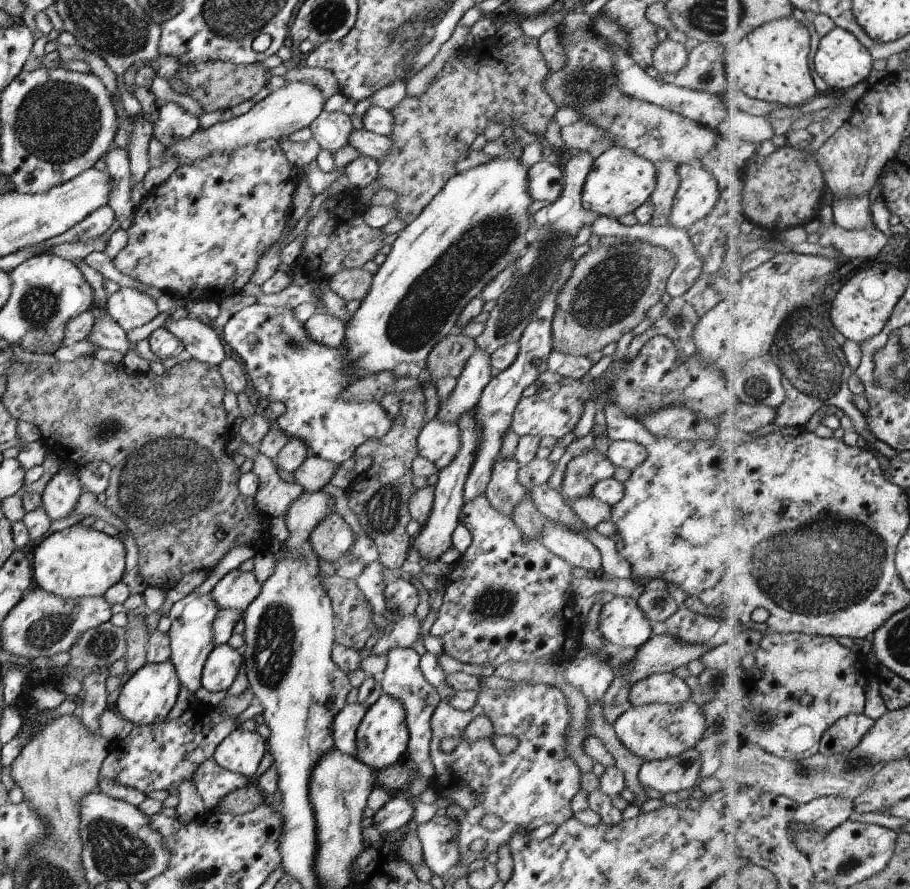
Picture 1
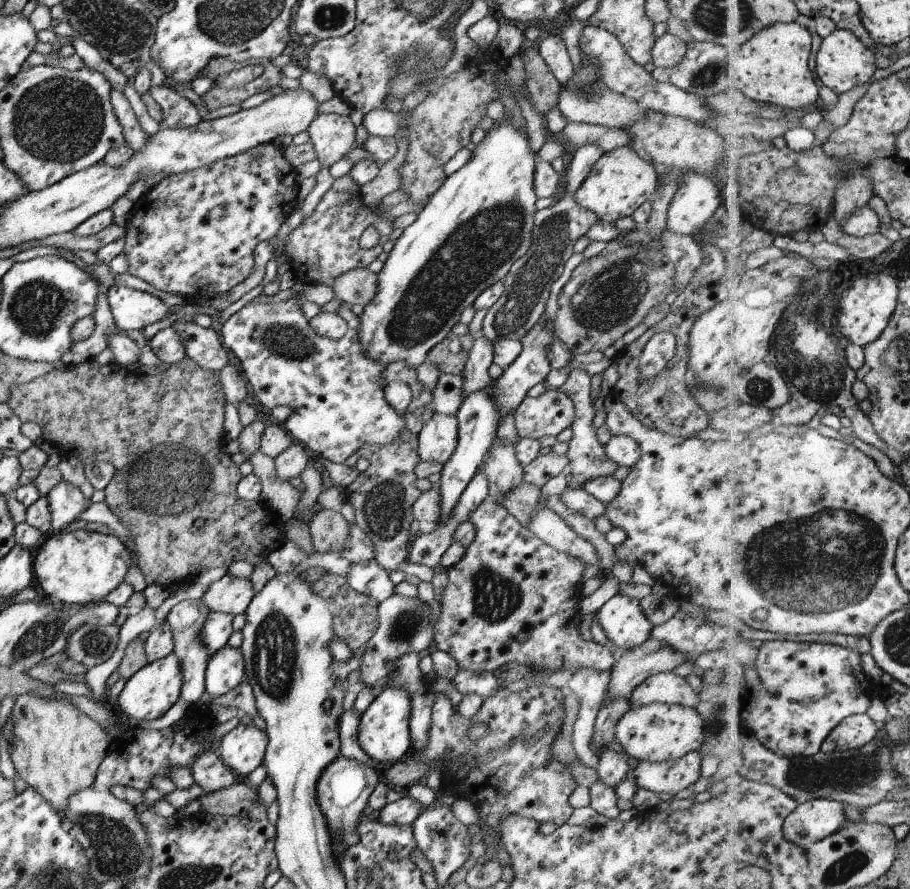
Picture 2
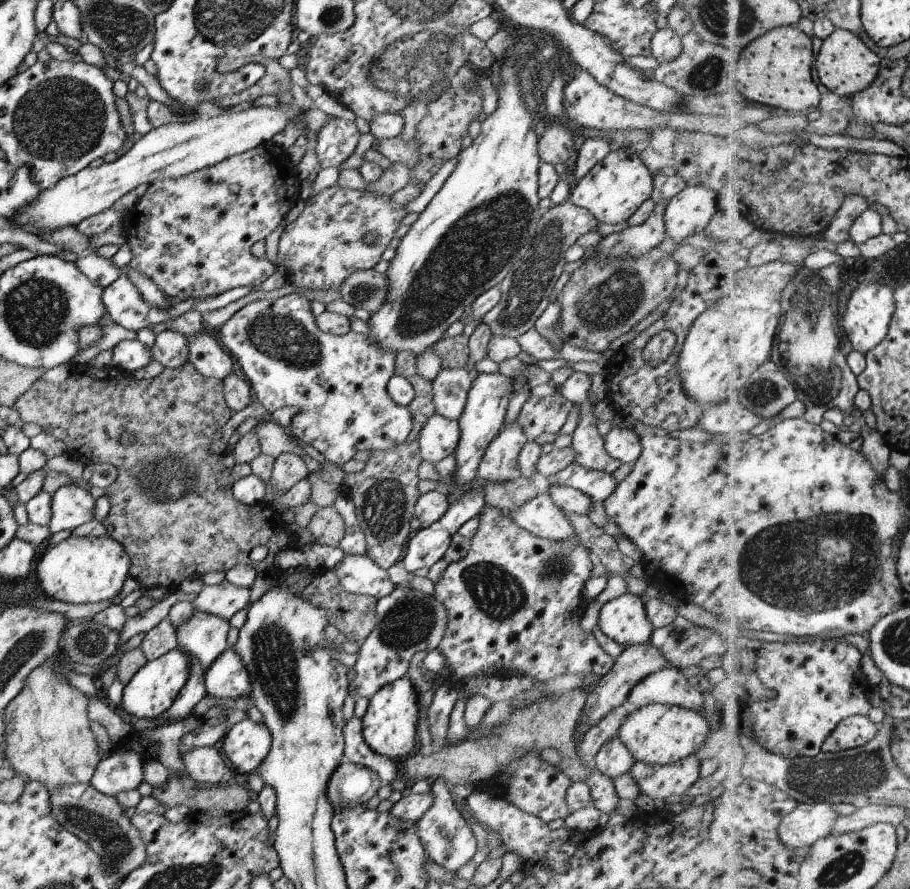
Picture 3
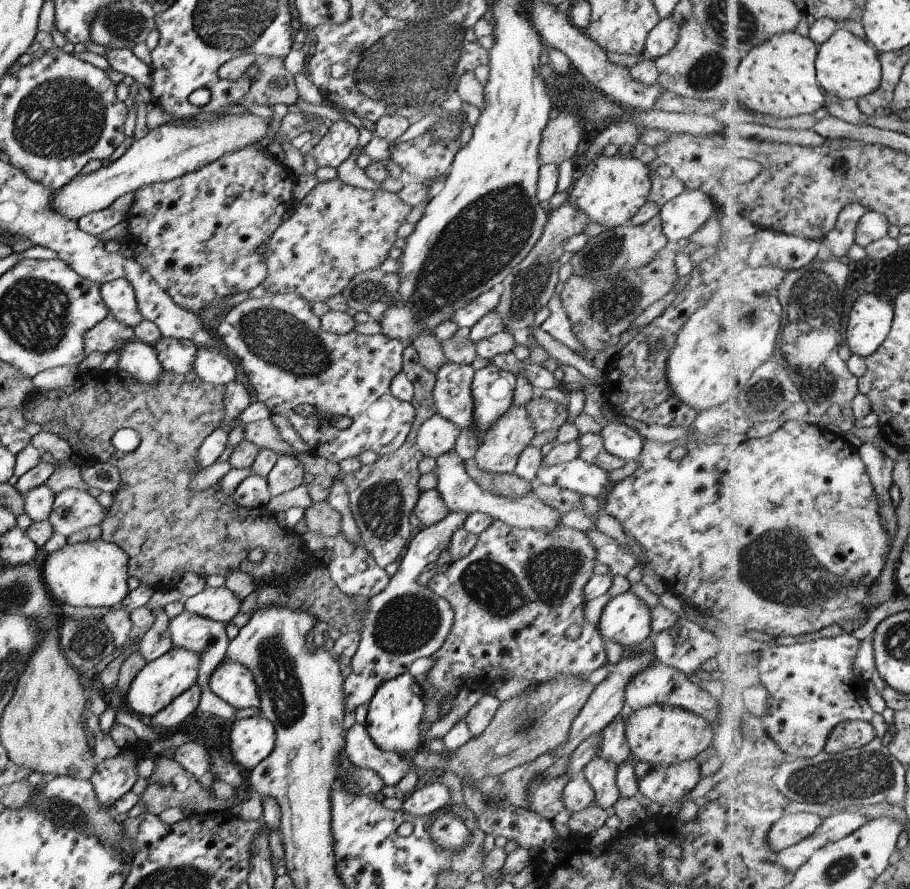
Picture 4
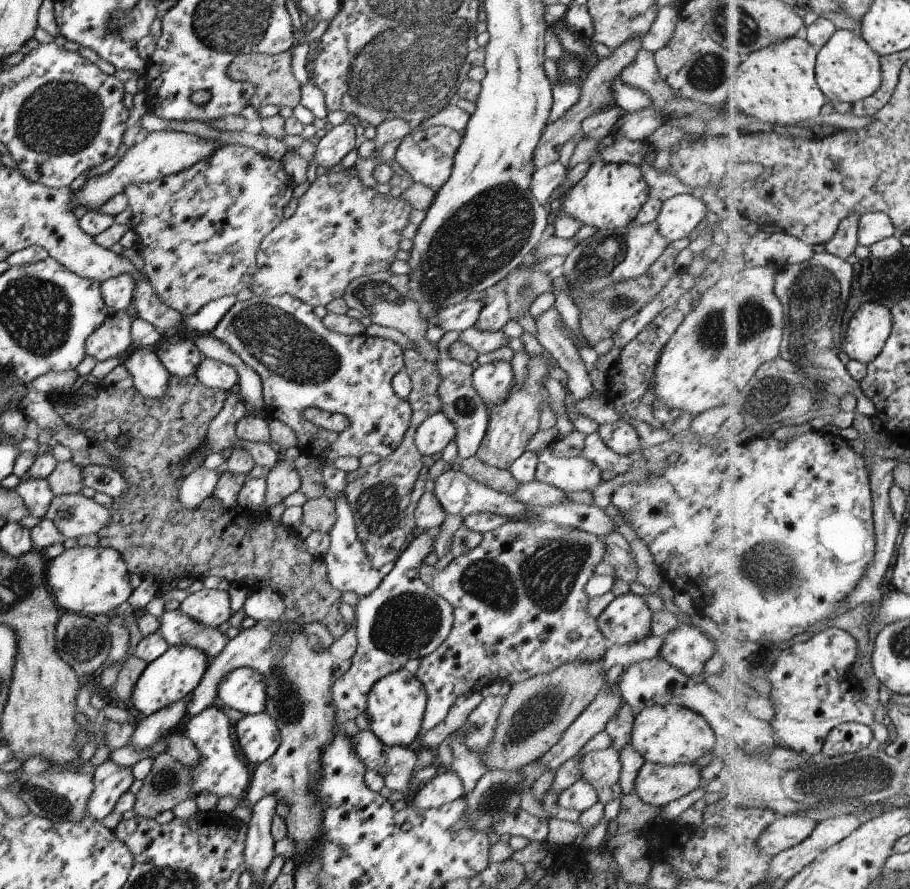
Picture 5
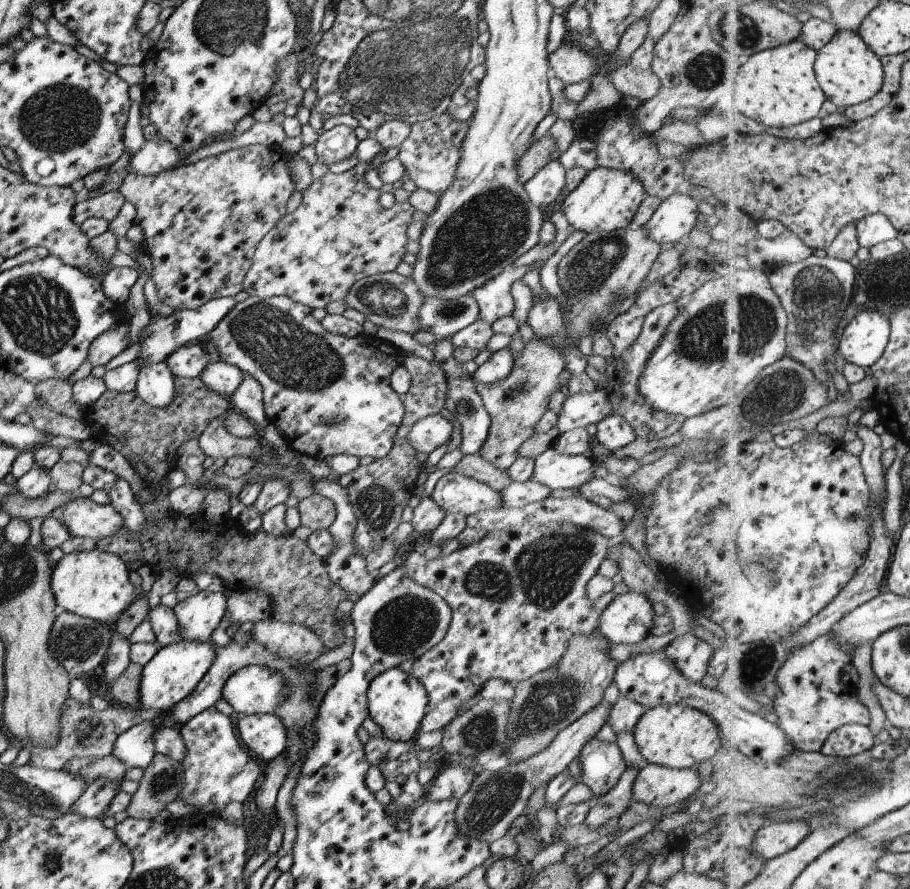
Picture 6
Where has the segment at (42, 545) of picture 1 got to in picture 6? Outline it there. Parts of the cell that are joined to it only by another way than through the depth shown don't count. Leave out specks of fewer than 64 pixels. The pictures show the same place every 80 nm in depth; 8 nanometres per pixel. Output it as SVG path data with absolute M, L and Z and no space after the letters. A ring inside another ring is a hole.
M97 548L64 554L59 561L52 563L50 574L50 587L58 610L113 628L115 618L128 608L136 595L129 582L129 571L116 554Z

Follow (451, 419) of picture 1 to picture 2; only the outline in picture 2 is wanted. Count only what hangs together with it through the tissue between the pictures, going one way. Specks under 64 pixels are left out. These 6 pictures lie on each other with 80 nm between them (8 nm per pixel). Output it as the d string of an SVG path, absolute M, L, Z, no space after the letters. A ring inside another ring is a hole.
M482 336L472 342L460 377L462 378L461 396L463 400L471 393L485 389L492 379L487 368L492 362L492 344Z

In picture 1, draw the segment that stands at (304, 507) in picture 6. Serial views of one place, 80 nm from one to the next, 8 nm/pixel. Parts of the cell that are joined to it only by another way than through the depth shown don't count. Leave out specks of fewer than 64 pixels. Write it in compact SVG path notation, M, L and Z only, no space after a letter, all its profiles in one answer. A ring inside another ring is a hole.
M329 513L311 531L308 541L318 559L335 563L345 558L355 540L349 525L335 513Z

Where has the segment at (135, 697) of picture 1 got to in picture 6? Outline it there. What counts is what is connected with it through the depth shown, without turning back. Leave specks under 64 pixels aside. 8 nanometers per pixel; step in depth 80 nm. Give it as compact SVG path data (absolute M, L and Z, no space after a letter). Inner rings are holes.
M179 641L161 647L145 666L142 666L138 686L138 708L165 711L185 698L207 672L214 659L215 649L209 642Z

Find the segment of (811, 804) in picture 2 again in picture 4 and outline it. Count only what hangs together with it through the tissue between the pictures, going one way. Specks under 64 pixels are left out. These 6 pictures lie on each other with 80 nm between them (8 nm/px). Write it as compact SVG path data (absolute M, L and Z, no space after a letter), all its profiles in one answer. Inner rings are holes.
M813 812L784 815L774 828L771 828L771 848L779 853L813 836L815 830L823 824L824 819L821 817L821 814L813 814Z

